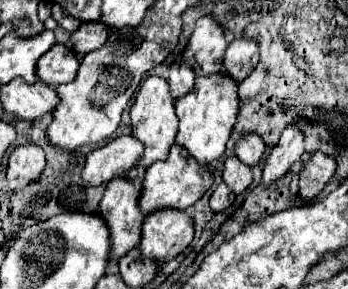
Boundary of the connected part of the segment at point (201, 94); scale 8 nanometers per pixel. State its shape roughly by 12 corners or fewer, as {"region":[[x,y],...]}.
{"region":[[197,76],[175,102],[179,132],[201,164],[225,152],[239,82]]}

